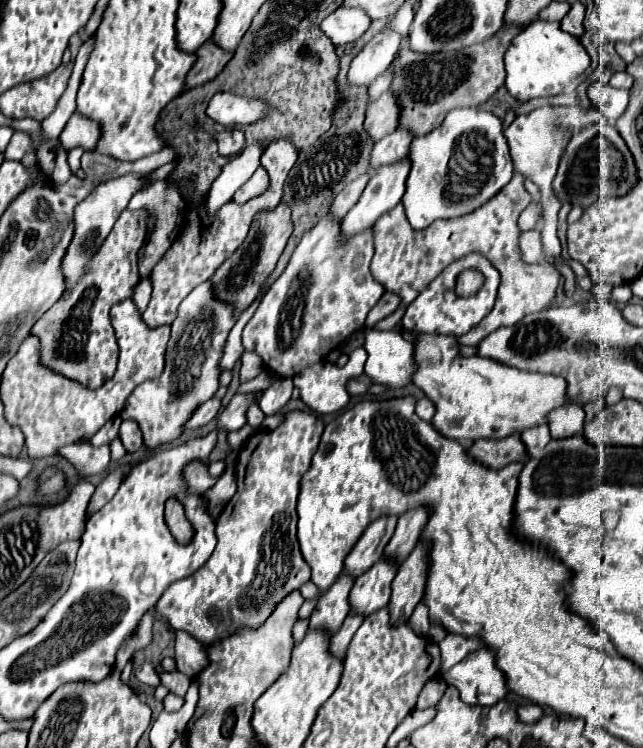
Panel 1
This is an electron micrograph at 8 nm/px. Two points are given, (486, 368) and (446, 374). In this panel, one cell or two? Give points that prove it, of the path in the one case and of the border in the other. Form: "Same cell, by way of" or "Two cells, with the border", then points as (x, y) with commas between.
Same cell, by way of (466, 368), (450, 375)

